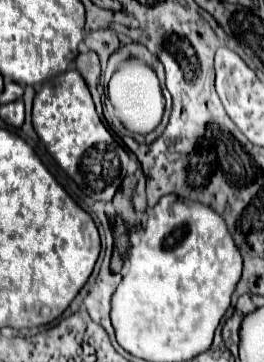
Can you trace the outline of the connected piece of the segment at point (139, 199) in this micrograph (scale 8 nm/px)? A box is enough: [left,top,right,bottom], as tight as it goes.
[132,168,147,215]

